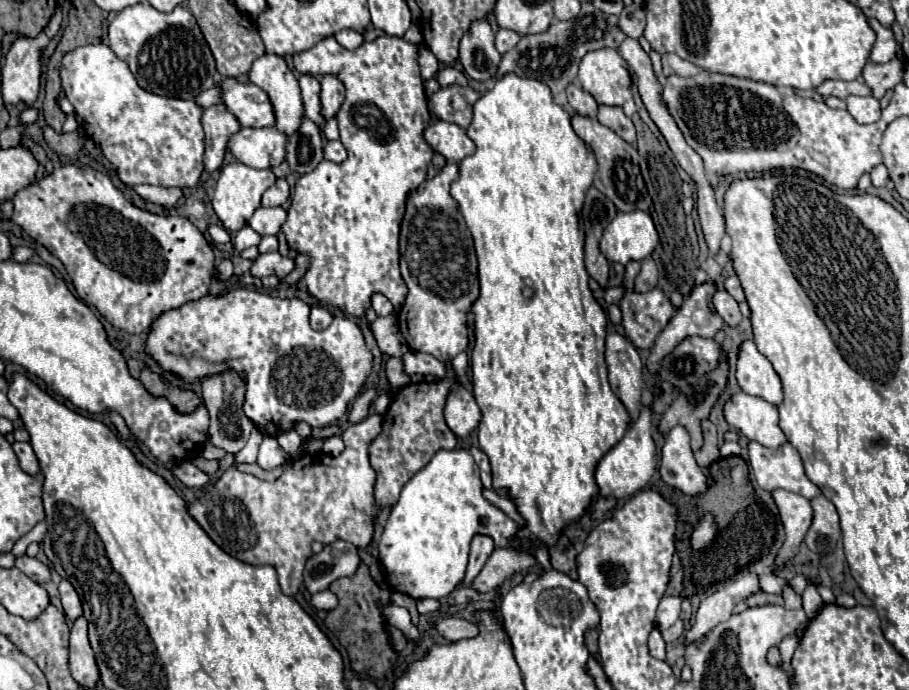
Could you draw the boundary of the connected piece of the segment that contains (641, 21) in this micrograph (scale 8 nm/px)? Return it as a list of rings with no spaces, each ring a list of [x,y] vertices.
[[[632,3],[630,7],[624,7],[624,11],[620,13],[620,29],[632,37],[632,39],[640,39],[646,27],[646,13],[642,5]]]

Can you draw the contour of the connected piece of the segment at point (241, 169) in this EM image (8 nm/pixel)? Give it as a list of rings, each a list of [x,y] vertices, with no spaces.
[[[230,163],[222,169],[220,179],[216,183],[214,189],[214,199],[212,199],[212,207],[218,215],[218,219],[222,221],[222,225],[228,231],[240,231],[240,227],[248,225],[248,221],[252,219],[252,213],[260,207],[260,197],[262,193],[276,181],[276,175],[270,169],[254,169],[248,167],[244,163]]]

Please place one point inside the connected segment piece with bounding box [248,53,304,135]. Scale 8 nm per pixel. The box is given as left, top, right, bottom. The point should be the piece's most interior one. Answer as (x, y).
(270, 72)

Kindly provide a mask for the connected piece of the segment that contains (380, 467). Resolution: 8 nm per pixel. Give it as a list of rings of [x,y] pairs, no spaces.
[[[452,379],[438,383],[410,383],[394,395],[384,415],[380,435],[368,445],[370,465],[376,471],[374,499],[380,509],[392,507],[398,501],[402,487],[434,457],[436,451],[456,447],[456,435],[448,429],[442,415],[450,385]]]

